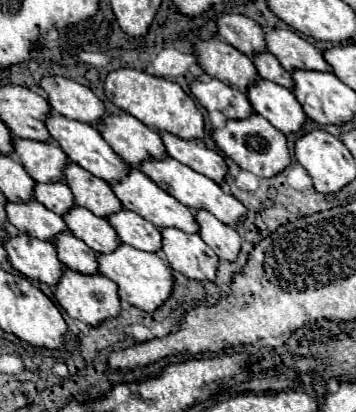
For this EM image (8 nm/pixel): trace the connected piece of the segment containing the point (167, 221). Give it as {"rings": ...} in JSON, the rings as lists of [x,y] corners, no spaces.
{"rings":[[[132,169],[128,173],[128,177],[124,181],[120,181],[120,183],[114,183],[112,189],[114,189],[116,197],[122,201],[124,209],[138,213],[140,217],[148,219],[150,223],[154,223],[160,229],[164,229],[164,227],[176,227],[176,229],[186,231],[186,233],[198,233],[198,229],[200,229],[198,223],[196,223],[196,219],[194,219],[194,213],[188,207],[184,207],[180,201],[176,201],[172,195],[168,195],[164,189],[160,189],[140,169]]]}

